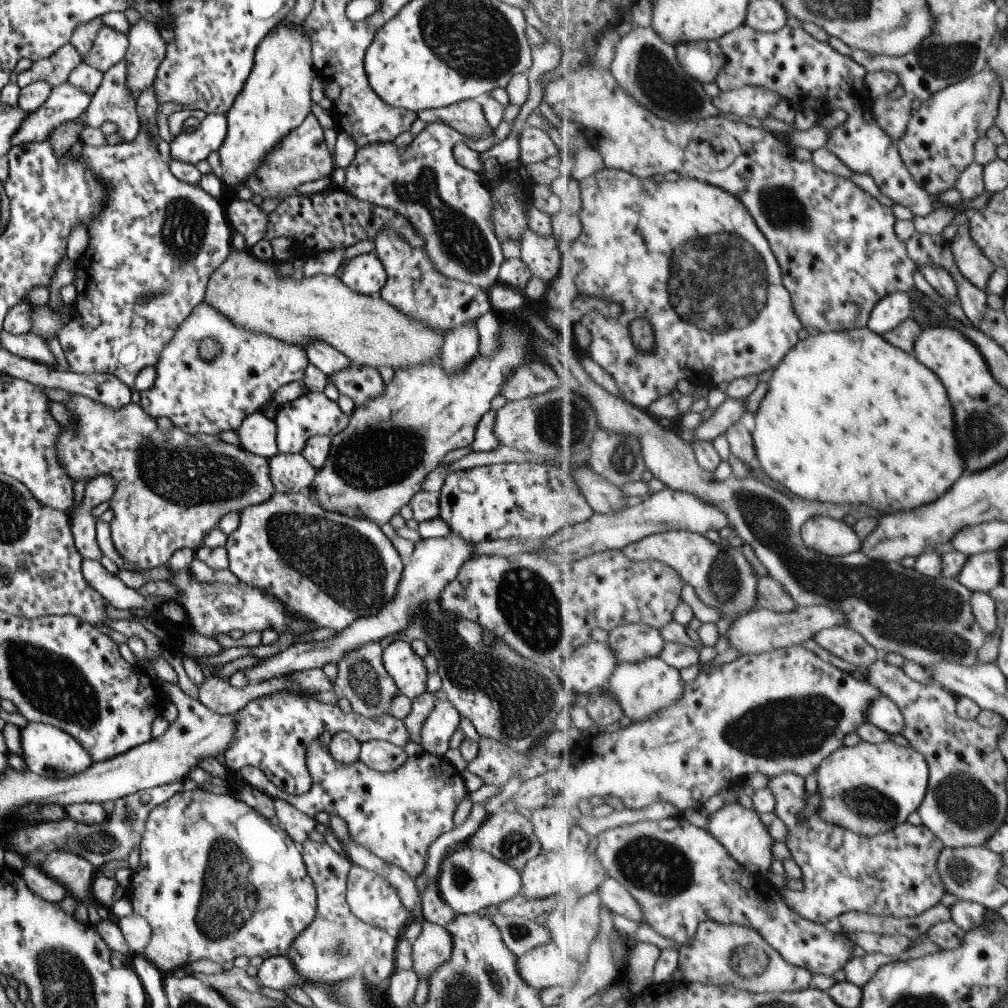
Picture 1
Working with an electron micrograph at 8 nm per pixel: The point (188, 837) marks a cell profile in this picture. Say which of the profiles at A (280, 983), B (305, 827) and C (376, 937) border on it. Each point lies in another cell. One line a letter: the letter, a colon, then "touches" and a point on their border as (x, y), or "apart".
A: touches (274, 956)
B: touches (287, 834)
C: touches (315, 899)

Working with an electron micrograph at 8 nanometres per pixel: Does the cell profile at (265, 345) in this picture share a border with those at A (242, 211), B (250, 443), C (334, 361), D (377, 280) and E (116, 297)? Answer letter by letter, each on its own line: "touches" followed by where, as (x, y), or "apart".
A: apart
B: touches (244, 417)
C: touches (305, 356)
D: apart
E: touches (173, 330)

